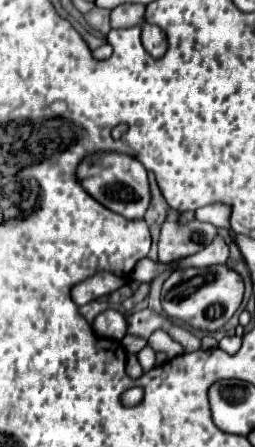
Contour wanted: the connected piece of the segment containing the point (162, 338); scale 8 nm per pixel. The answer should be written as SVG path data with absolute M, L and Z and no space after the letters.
M154 331L148 339L148 345L156 351L156 353L166 353L168 359L178 357L180 353L184 353L182 345L178 341L174 341L166 331Z

